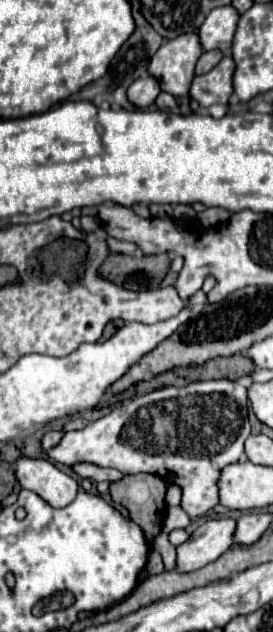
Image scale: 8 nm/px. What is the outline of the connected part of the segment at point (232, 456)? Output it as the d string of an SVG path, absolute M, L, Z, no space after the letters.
M229 379L219 381L197 381L187 387L163 387L147 395L136 395L132 399L119 402L111 413L89 423L81 431L67 431L63 439L47 449L47 457L61 465L75 465L79 461L95 463L99 467L113 467L121 473L155 473L169 483L183 489L181 507L191 519L205 515L219 503L219 477L221 469L241 461L245 441L251 435L251 423L247 419L247 389Z

